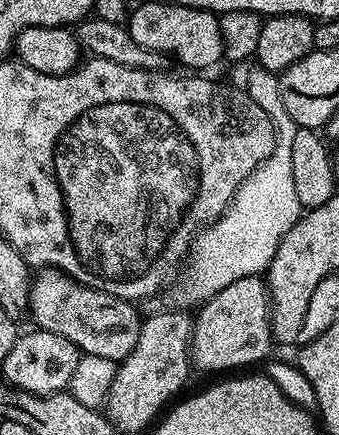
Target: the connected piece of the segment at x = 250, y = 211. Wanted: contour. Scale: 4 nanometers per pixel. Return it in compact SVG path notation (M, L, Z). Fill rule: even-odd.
M282 129L278 131L274 152L240 185L233 203L215 223L202 228L194 238L188 262L172 287L175 297L198 305L216 297L220 289L232 285L232 281L240 281L240 277L262 275L272 257L276 257L284 233L303 214L304 208L292 182L292 134Z

